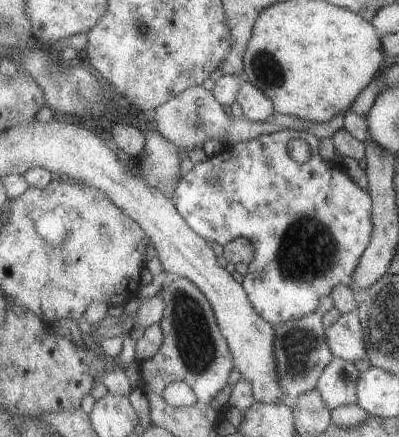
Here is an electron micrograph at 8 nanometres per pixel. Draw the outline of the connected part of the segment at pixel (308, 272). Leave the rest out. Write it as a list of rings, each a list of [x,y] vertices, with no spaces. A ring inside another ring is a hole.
[[[283,130],[271,133],[270,135],[261,135],[251,140],[241,140],[235,146],[223,147],[219,153],[205,161],[197,163],[184,176],[180,178],[178,187],[175,189],[171,199],[173,204],[176,204],[177,210],[188,220],[188,223],[193,227],[195,232],[204,236],[208,241],[217,246],[222,246],[230,243],[236,238],[243,237],[249,239],[256,248],[255,258],[248,265],[248,272],[243,279],[244,287],[247,289],[248,297],[251,304],[256,308],[256,311],[265,317],[265,320],[272,322],[275,326],[287,321],[302,319],[309,313],[315,312],[320,306],[320,300],[325,295],[331,295],[336,290],[337,285],[345,285],[348,287],[354,286],[357,267],[360,266],[360,260],[364,256],[364,252],[368,250],[369,243],[372,242],[372,234],[374,231],[374,216],[373,216],[373,199],[370,192],[365,192],[361,186],[357,186],[349,176],[345,168],[341,168],[336,162],[327,162],[321,158],[319,152],[319,144],[321,139],[313,134],[305,131]],[[295,138],[303,139],[311,148],[311,156],[305,163],[299,163],[291,158],[287,146],[289,140]],[[218,177],[220,183],[214,183],[212,179]]]

